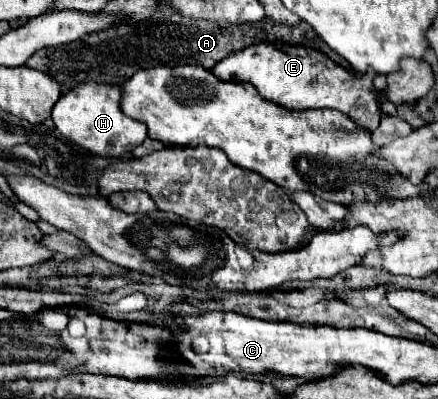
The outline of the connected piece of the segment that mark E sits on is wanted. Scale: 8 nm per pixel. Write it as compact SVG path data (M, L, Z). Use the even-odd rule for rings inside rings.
M254 44L244 48L242 52L220 60L212 74L218 80L232 80L232 82L250 82L266 100L272 100L280 106L292 110L306 110L306 108L334 108L342 114L350 116L358 126L374 132L380 124L380 104L378 92L374 88L374 70L368 70L362 76L348 72L346 68L338 66L326 54L292 44Z

